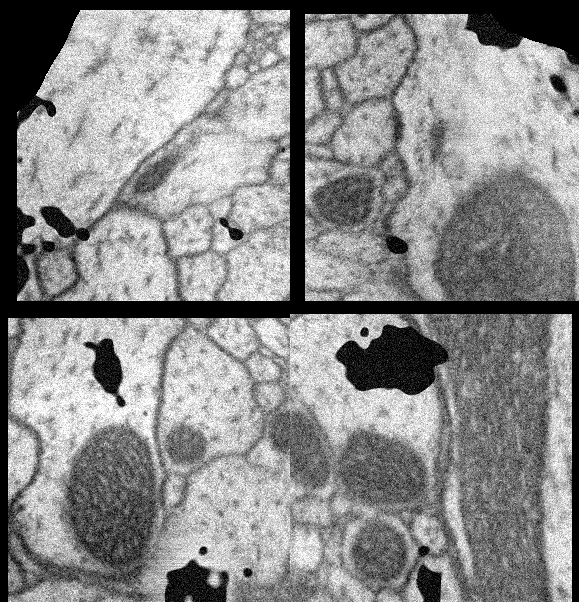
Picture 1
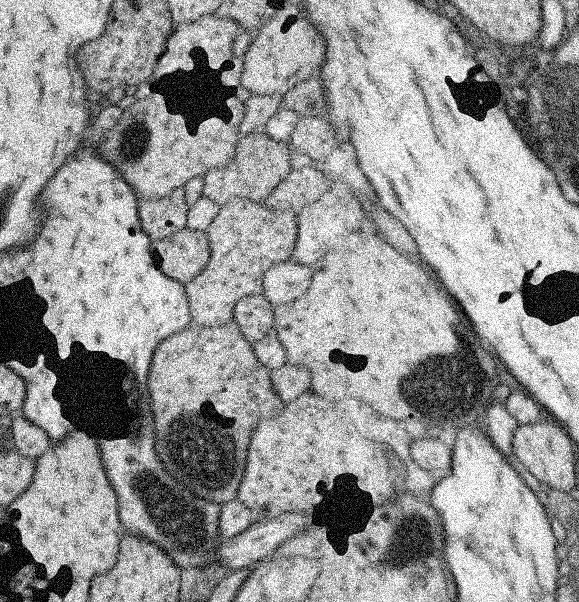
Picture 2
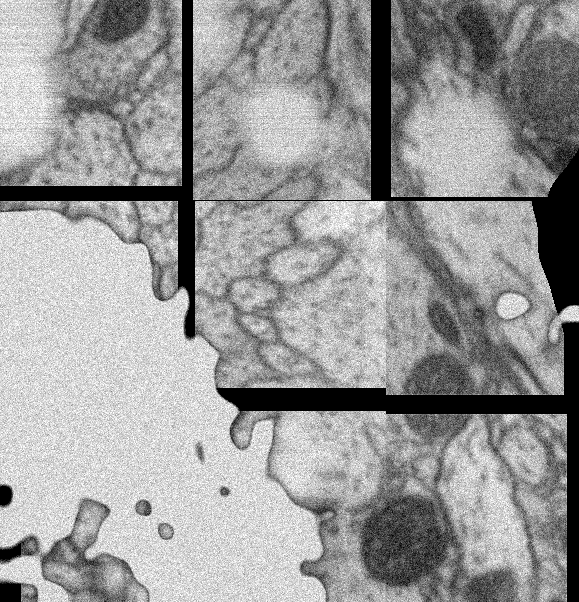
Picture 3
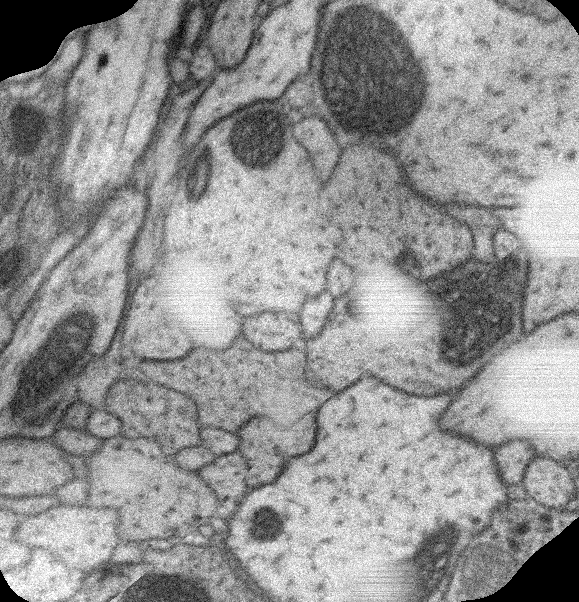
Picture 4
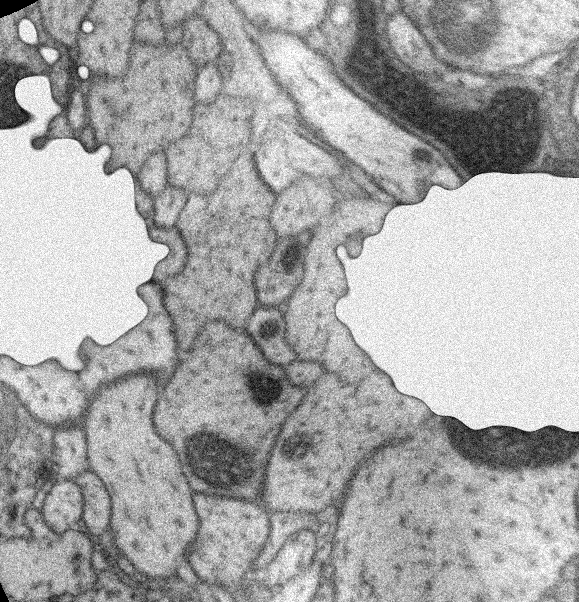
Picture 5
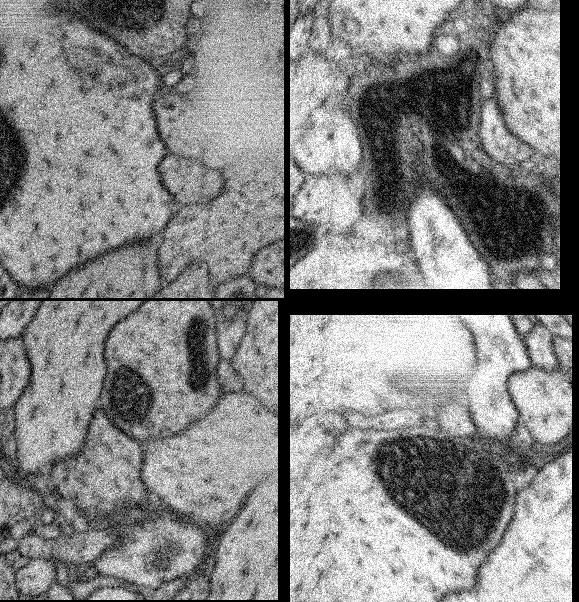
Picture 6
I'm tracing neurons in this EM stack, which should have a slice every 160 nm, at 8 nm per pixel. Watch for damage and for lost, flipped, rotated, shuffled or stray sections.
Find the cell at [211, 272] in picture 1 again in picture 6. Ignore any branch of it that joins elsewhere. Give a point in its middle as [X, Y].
[192, 183]

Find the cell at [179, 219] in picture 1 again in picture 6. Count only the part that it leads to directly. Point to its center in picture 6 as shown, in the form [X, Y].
[181, 125]

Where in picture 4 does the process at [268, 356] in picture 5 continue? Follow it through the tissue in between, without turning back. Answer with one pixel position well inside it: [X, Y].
[312, 316]

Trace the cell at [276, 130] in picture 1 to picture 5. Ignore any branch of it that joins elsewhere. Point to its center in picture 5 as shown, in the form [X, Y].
[104, 39]

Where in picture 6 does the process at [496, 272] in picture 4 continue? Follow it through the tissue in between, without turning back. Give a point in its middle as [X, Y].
[173, 347]

